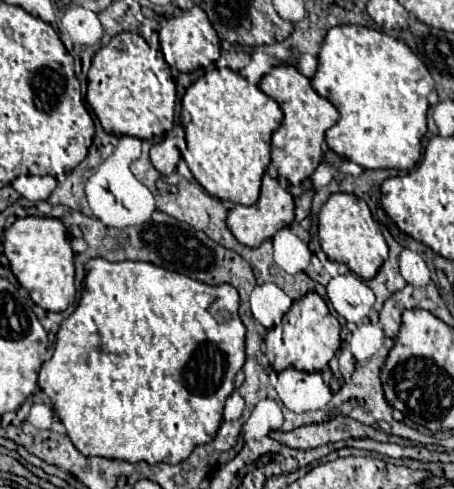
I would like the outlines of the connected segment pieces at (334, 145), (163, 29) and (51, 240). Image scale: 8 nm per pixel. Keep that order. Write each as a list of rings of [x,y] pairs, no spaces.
[[[336,26],[328,30],[318,54],[318,70],[311,80],[318,94],[332,102],[340,112],[340,120],[326,132],[326,144],[338,156],[348,158],[364,168],[396,168],[410,170],[422,154],[422,138],[426,134],[428,94],[434,90],[434,78],[424,62],[398,38],[366,26]]]
[[[200,6],[184,10],[178,18],[162,18],[158,35],[164,59],[168,65],[176,67],[180,72],[206,68],[220,58],[220,38]]]
[[[52,216],[18,218],[4,234],[4,254],[10,260],[10,270],[14,272],[18,282],[28,290],[30,298],[40,308],[52,310],[52,312],[62,312],[74,302],[74,294],[76,294],[76,288],[74,288],[74,252],[70,246],[68,230],[58,218],[52,218]]]

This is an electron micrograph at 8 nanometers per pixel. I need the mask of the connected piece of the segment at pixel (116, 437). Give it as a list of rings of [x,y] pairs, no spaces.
[[[92,258],[86,262],[86,282],[80,296],[78,308],[60,324],[58,340],[54,354],[48,362],[42,364],[38,386],[42,392],[50,398],[54,410],[58,412],[62,424],[68,430],[68,436],[72,444],[84,454],[84,456],[102,456],[102,458],[118,458],[126,462],[148,462],[148,464],[180,464],[186,460],[192,450],[200,444],[212,442],[212,438],[218,432],[218,426],[222,422],[222,408],[226,398],[234,392],[234,378],[242,370],[246,362],[246,350],[244,350],[244,324],[238,316],[238,292],[230,284],[210,286],[198,280],[192,280],[184,274],[176,274],[172,270],[154,266],[150,262],[108,262],[104,258]]]

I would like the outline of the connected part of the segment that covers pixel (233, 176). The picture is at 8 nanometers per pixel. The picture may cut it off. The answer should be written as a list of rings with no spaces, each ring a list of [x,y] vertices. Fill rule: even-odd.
[[[214,68],[198,78],[182,97],[182,126],[186,130],[187,150],[182,158],[200,186],[218,200],[230,200],[234,204],[256,204],[260,196],[262,176],[270,164],[270,136],[280,126],[284,114],[278,102],[266,96],[256,84],[246,82],[238,72],[230,68]]]

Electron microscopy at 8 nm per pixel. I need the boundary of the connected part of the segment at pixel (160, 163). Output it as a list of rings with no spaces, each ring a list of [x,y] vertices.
[[[164,138],[162,142],[154,144],[150,150],[150,158],[156,170],[160,174],[172,174],[176,170],[176,164],[180,160],[180,150],[176,146],[176,138]]]

